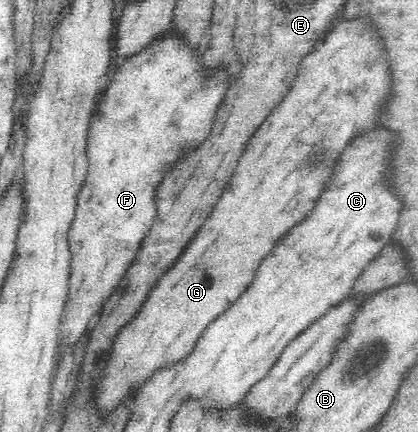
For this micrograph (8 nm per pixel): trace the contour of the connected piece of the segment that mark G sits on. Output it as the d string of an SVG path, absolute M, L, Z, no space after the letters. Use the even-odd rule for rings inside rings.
M364 19L334 22L326 32L325 40L316 43L315 48L300 59L290 91L278 103L278 107L270 111L268 119L262 121L254 137L250 138L229 184L206 218L206 223L186 246L178 262L161 275L144 307L116 336L108 365L95 389L97 405L101 409L112 409L118 405L126 397L128 389L138 389L156 369L184 359L210 323L248 289L260 261L272 251L272 245L278 243L315 206L324 190L324 183L330 179L334 165L346 147L346 141L350 141L362 129L376 127L376 121L372 119L378 117L378 105L382 103L382 97L388 95L388 83L390 77L384 51L378 45L374 29L366 25ZM318 149L326 151L324 165L318 165L312 171L306 161L308 155Z

